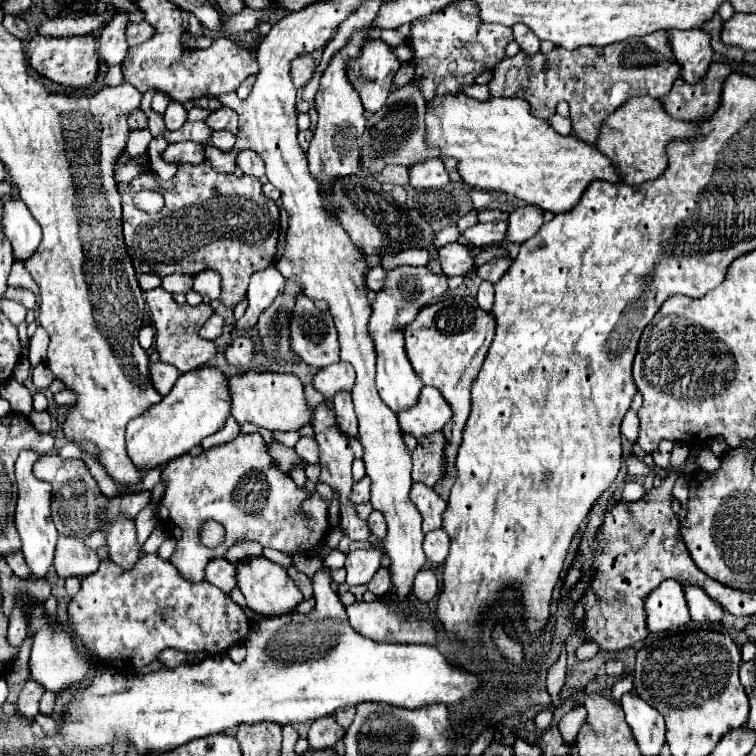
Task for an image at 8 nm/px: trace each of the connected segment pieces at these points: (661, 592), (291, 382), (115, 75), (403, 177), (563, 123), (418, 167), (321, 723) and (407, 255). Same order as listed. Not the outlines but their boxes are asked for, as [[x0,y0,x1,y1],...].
[[645,579,691,633],[227,371,315,431],[105,64,123,87],[373,165,407,185],[547,115,571,135],[409,159,449,189],[307,717,343,751],[383,249,431,269]]

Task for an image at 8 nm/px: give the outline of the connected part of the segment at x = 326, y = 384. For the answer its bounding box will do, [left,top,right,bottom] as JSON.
[313,361,355,401]

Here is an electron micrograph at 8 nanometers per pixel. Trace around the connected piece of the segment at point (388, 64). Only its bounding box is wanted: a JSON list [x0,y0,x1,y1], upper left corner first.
[347,39,401,113]

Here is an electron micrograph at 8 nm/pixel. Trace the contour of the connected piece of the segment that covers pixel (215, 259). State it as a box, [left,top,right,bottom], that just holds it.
[119,161,279,307]

